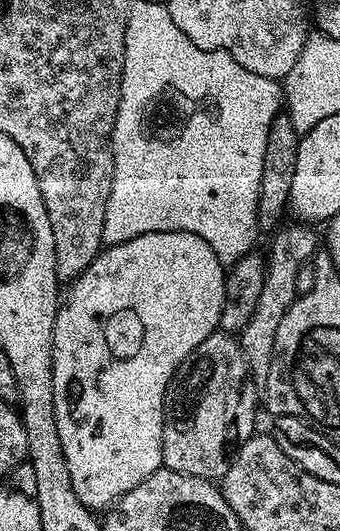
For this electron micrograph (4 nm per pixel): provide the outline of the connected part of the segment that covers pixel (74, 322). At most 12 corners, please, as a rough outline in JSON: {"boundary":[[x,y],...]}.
{"boundary":[[188,231],[103,248],[54,324],[56,431],[102,511],[162,464],[166,388],[219,328]]}

